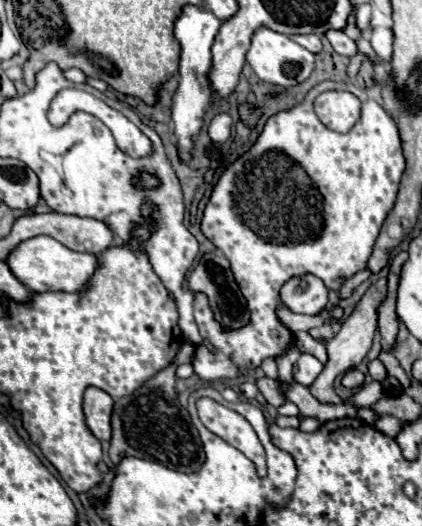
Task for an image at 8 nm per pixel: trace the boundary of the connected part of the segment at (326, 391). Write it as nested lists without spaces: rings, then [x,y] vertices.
[[[382,277],[382,279],[378,279],[378,281],[374,281],[372,285],[370,285],[370,289],[364,293],[364,297],[356,303],[356,307],[354,307],[354,313],[348,317],[348,319],[344,319],[344,323],[342,323],[342,327],[340,327],[340,331],[338,331],[338,335],[332,339],[332,341],[328,341],[328,363],[324,365],[324,371],[320,373],[320,377],[312,383],[312,387],[310,387],[310,393],[320,401],[320,403],[334,403],[334,405],[338,405],[338,403],[344,403],[336,393],[334,393],[334,389],[332,389],[332,385],[334,385],[334,379],[338,377],[338,375],[342,375],[342,373],[346,373],[348,369],[354,369],[354,367],[358,367],[362,361],[364,361],[364,357],[368,355],[368,351],[370,351],[370,347],[372,347],[372,339],[374,339],[374,333],[376,333],[376,327],[378,327],[378,307],[382,305],[382,301],[386,299],[386,279]]]

